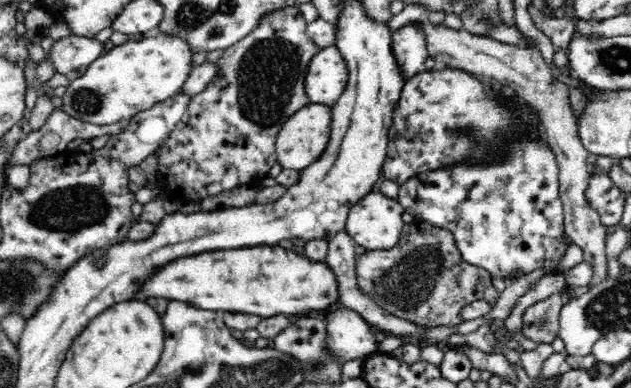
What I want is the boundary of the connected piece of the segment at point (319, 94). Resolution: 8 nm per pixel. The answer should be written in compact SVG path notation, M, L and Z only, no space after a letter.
M333 45L322 48L312 56L305 73L305 93L311 103L331 106L343 94L349 71L346 61Z

